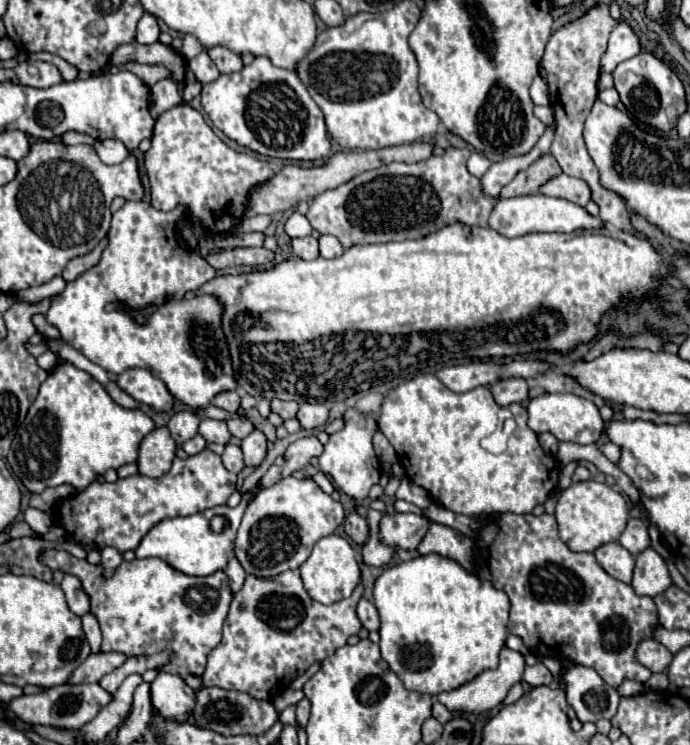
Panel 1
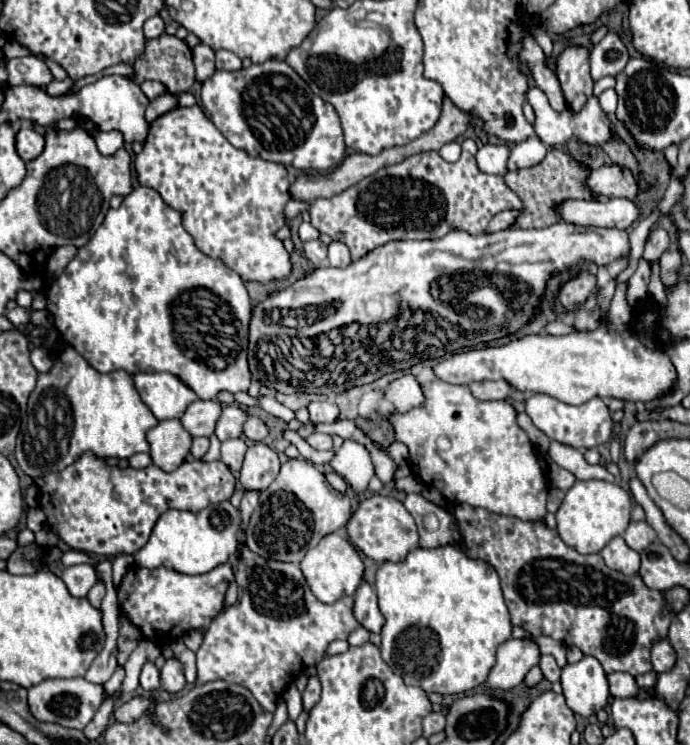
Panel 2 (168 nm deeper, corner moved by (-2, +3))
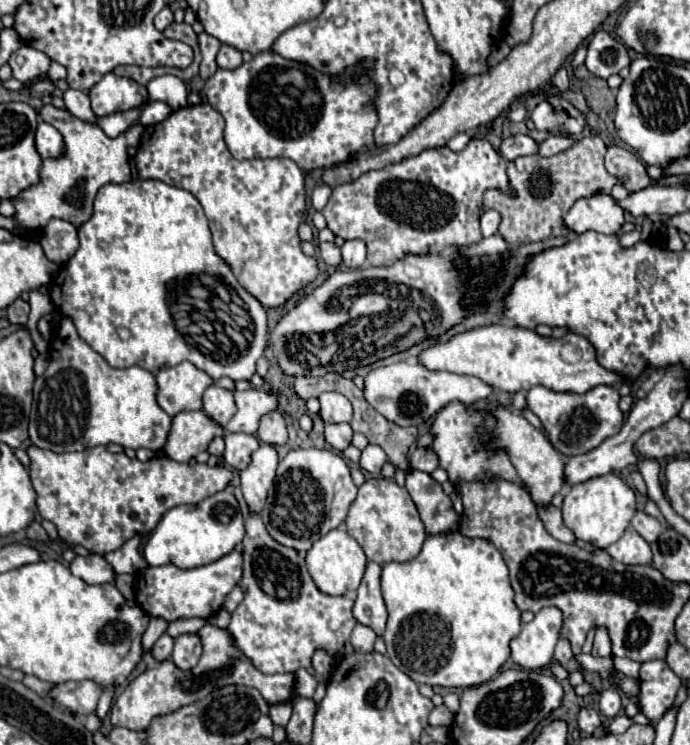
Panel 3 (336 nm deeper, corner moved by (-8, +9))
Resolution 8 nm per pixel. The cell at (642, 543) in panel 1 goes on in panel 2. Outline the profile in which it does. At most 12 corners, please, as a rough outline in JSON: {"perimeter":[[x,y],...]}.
{"perimeter":[[631,522],[623,534],[637,552],[647,548],[657,534],[647,522]]}

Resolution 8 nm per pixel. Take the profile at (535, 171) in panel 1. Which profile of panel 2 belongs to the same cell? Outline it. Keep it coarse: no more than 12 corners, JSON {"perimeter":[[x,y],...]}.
{"perimeter":[[551,148],[533,168],[505,174],[525,212],[515,228],[559,222],[553,204],[595,198],[569,154]]}

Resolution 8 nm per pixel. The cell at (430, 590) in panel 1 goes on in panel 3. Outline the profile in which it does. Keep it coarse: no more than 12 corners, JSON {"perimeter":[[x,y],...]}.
{"perimeter":[[427,536],[383,566],[391,662],[491,680],[521,632],[491,540]]}

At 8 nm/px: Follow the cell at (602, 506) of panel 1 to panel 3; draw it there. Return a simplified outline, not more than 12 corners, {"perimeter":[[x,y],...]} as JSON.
{"perimeter":[[617,474],[565,494],[563,524],[607,548],[629,528],[635,492]]}

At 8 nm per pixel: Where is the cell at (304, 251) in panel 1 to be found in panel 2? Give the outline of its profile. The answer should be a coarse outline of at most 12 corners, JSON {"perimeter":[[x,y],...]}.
{"perimeter":[[319,240],[303,242],[315,266],[327,262],[327,248]]}

